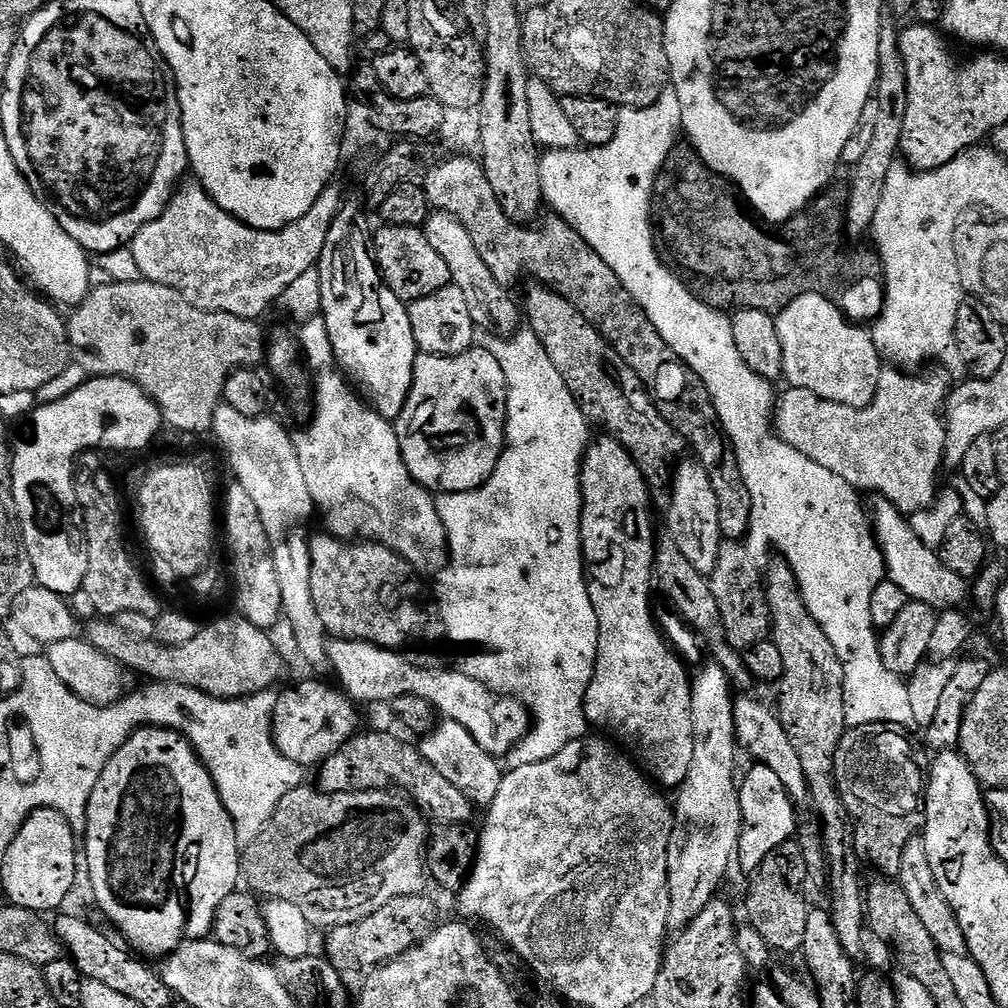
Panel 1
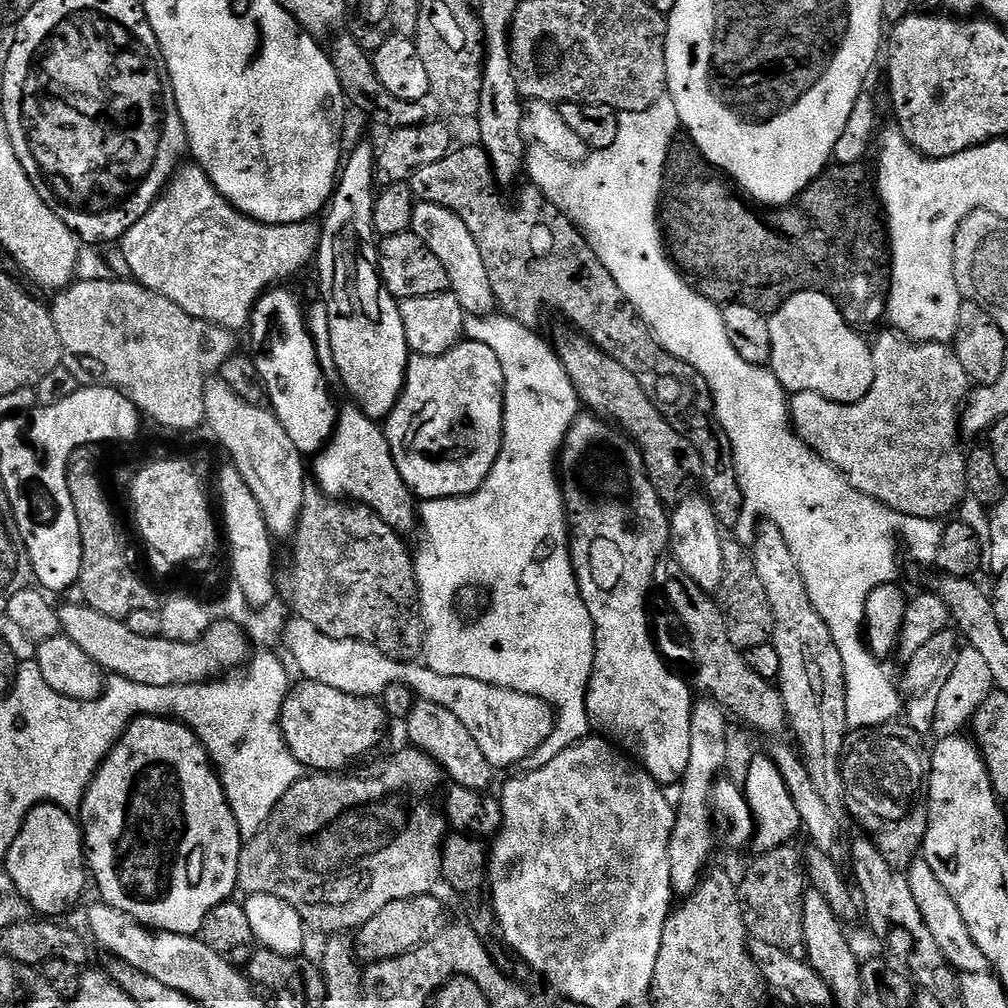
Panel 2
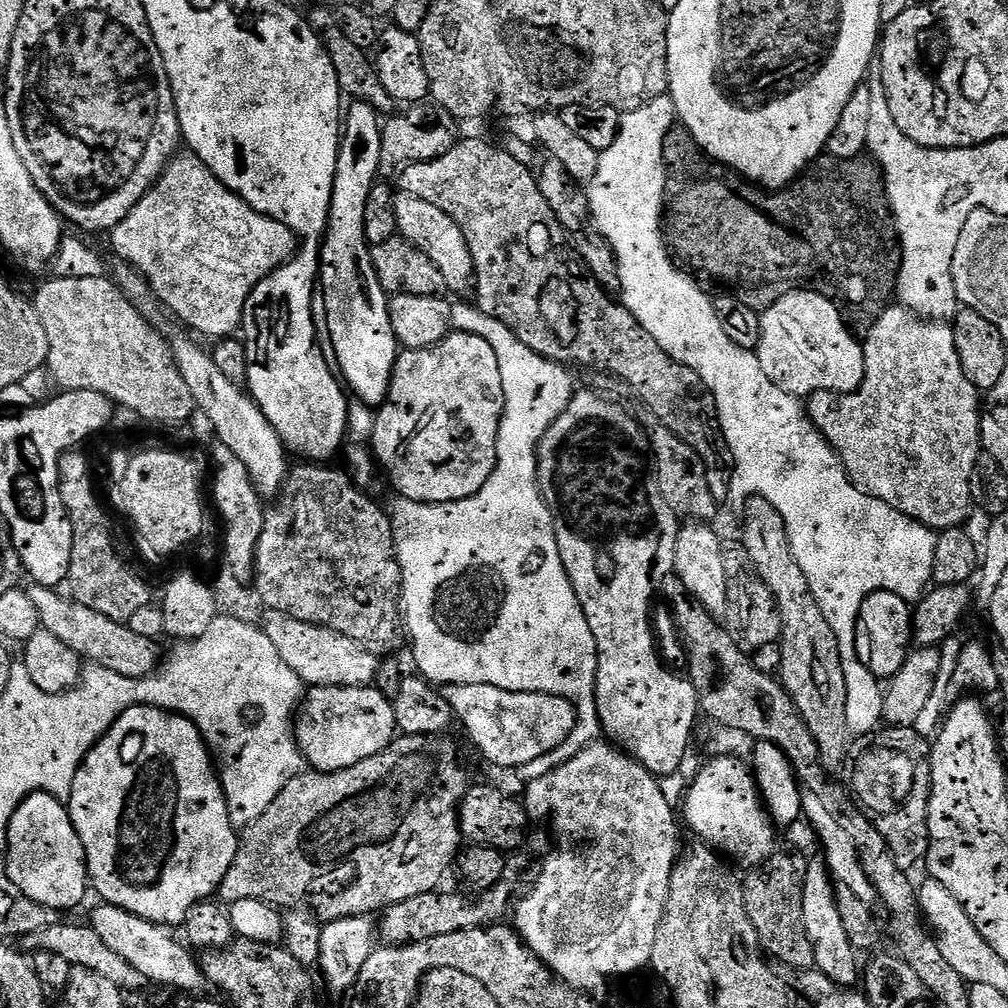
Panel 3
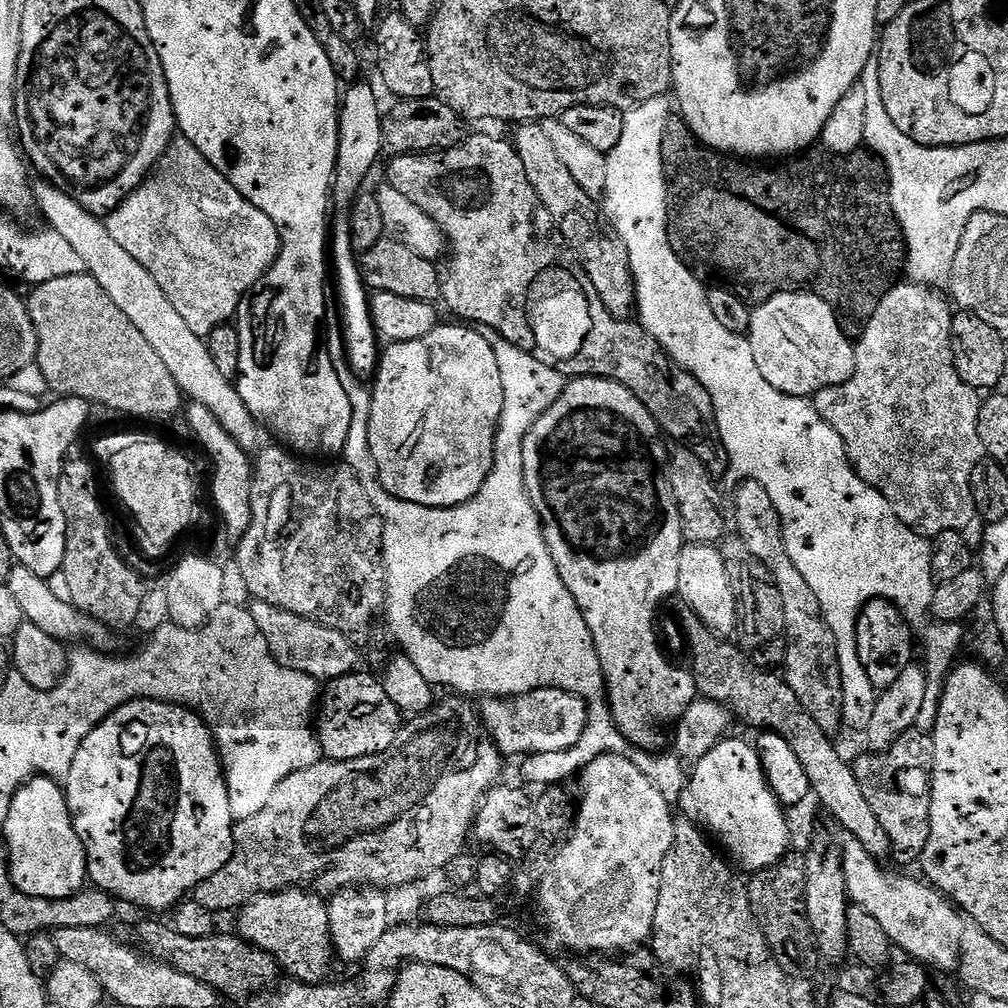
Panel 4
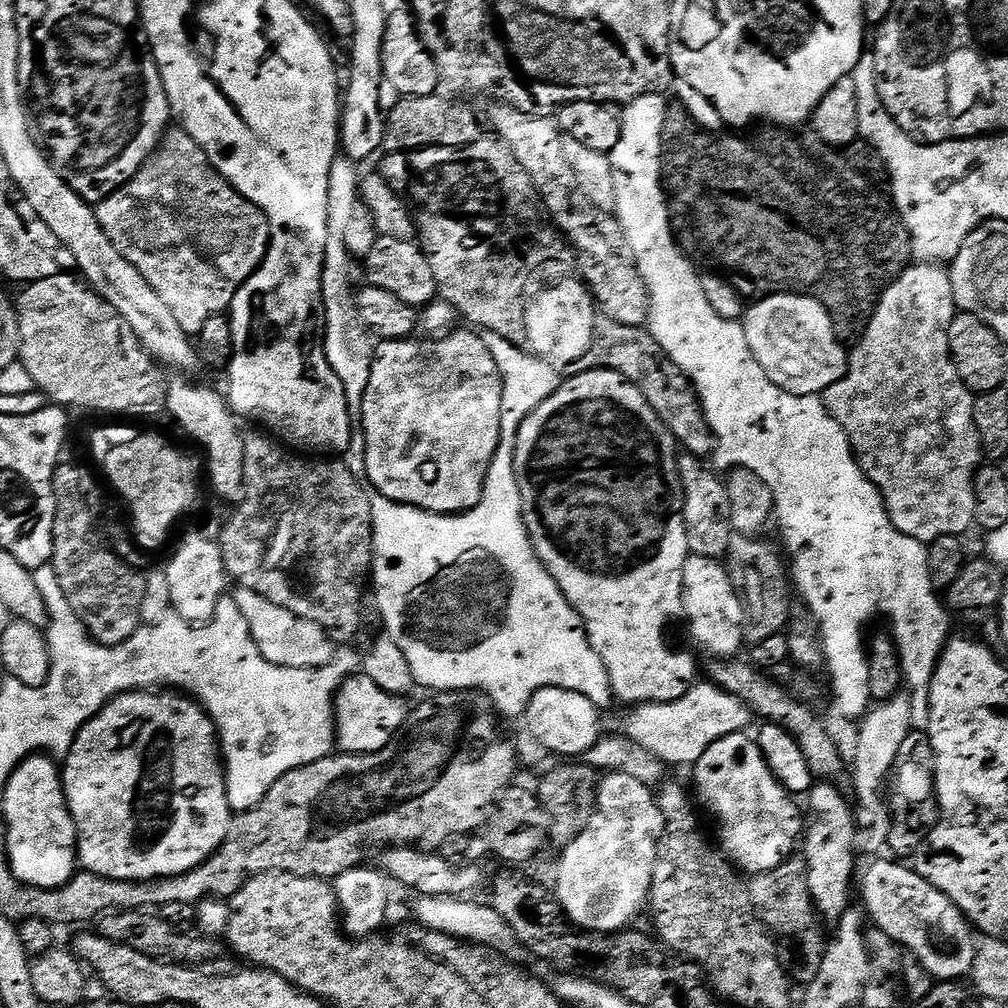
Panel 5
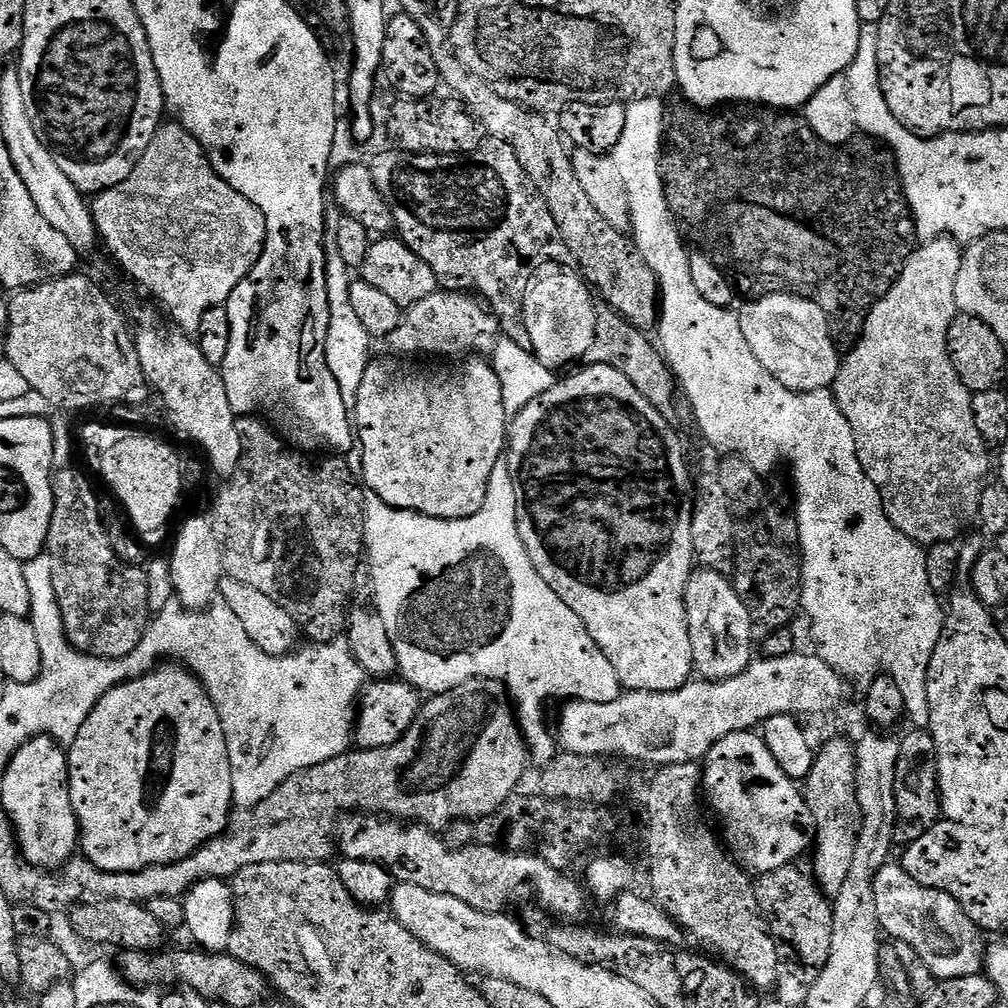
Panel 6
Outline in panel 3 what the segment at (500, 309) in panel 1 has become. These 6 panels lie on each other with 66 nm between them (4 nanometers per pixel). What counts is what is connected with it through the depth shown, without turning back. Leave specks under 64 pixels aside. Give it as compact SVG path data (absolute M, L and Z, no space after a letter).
M397 191L394 218L397 233L418 250L422 250L422 254L426 254L426 258L430 258L434 266L438 266L442 278L446 278L449 293L473 291L476 271L470 246L466 246L466 234L462 234L458 222L454 222L454 218L450 218L446 210L438 210L438 206L430 206L430 202L409 192Z

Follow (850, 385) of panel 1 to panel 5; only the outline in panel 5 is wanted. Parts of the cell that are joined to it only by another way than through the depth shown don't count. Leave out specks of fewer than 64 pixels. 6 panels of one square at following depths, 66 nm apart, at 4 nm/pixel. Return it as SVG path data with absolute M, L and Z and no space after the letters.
M781 294L753 304L742 321L746 342L774 386L795 396L820 396L848 373L849 353L836 335L832 315L814 298Z

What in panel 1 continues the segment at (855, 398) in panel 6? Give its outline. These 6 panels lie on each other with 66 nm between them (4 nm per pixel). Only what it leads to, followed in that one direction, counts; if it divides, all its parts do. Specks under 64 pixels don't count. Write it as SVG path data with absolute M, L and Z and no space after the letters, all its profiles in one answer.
M896 366L881 367L878 390L865 408L851 408L818 398L810 390L785 387L785 392L774 400L774 431L786 446L794 446L798 454L806 454L810 462L826 466L860 494L876 492L877 497L891 502L899 512L911 517L936 503L936 479L944 468L946 430L944 429L944 402L948 398L950 383L940 372L913 374Z

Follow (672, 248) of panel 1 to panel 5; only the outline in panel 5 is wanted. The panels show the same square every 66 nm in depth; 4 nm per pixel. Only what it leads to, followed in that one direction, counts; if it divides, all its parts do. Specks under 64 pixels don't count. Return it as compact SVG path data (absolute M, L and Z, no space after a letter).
M679 102L669 103L660 137L662 183L668 202L668 214L672 218L672 231L676 243L686 245L687 255L697 261L700 259L713 264L716 267L713 269L722 274L724 279L729 280L745 298L763 298L781 294L814 298L832 315L832 321L836 324L836 335L841 341L859 341L868 328L868 323L872 321L872 315L876 313L876 307L880 305L885 290L904 273L904 269L909 267L914 256L912 235L908 233L904 219L898 214L893 214L892 208L888 208L888 196L884 196L886 166L883 165L882 158L874 154L871 146L865 142L855 142L850 146L849 152L828 152L828 148L816 148L816 144L800 144L800 140L788 140L788 136L776 136L776 140L764 140L764 144L741 144L742 140L738 137L727 134L715 136L707 130L702 130L699 122Z

